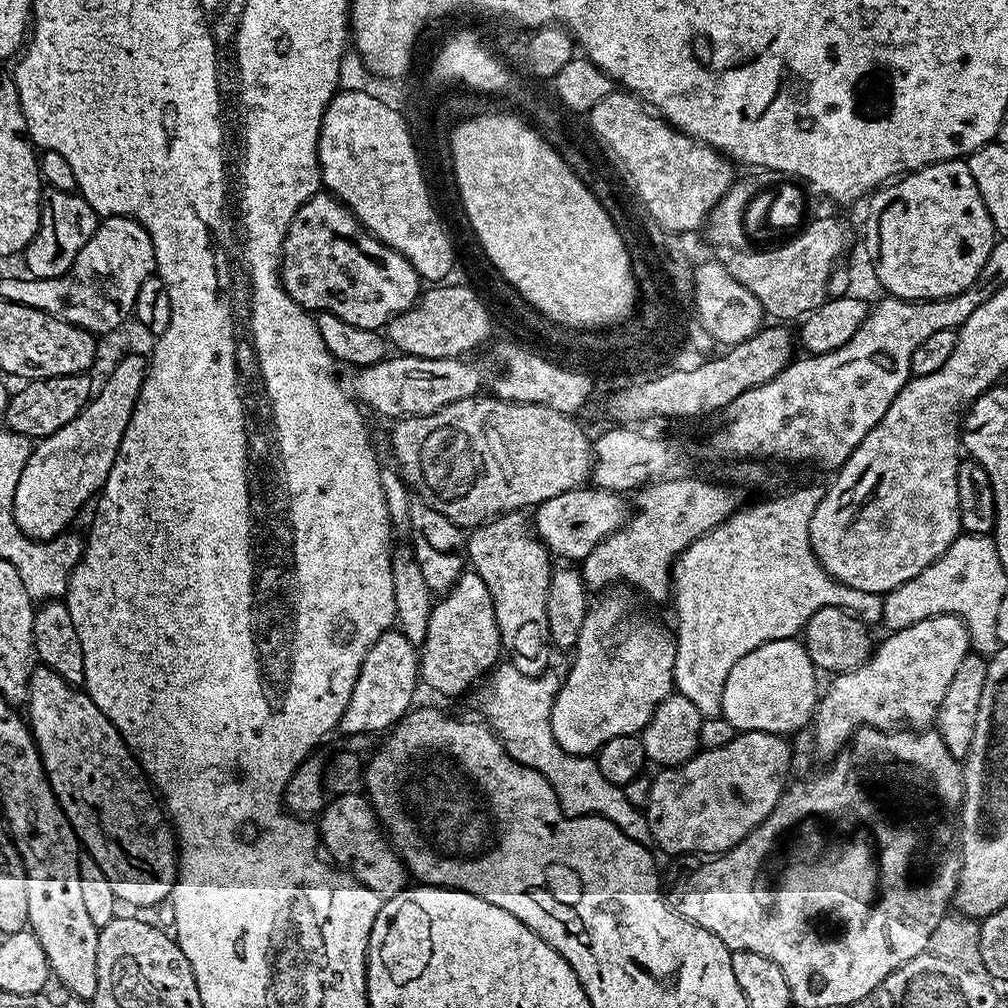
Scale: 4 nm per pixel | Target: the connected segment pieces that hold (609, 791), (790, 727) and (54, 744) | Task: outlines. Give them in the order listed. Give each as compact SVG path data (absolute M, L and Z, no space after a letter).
M507 662L497 663L494 669L496 681L484 696L484 716L489 728L500 739L501 746L520 764L533 768L554 790L560 809L566 816L601 816L608 820L622 834L634 842L648 846L653 838L647 815L626 798L623 787L611 784L598 770L595 759L586 756L572 756L554 738L552 729L552 707L562 687L561 673L549 670L531 676L522 674L518 666Z
M796 638L763 643L738 660L726 678L722 692L722 712L738 732L768 732L787 735L811 723L820 685L814 679L818 670L803 643Z
M43 666L33 667L28 682L26 699L26 720L30 725L36 749L44 763L50 786L76 831L83 851L102 866L102 874L110 878L114 894L121 905L133 904L136 908L152 908L169 899L176 884L176 862L178 845L174 829L166 819L161 805L148 797L150 784L146 779L140 761L133 756L128 744L120 737L120 731L113 726L110 718L94 706L88 693L79 687L66 683L54 670Z

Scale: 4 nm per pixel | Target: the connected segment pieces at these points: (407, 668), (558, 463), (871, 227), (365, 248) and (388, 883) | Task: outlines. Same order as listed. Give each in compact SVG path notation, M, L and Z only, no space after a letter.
M389 630L387 632L383 632L383 634L380 635L379 638L375 640L373 644L368 647L368 653L366 654L366 658L362 662L362 670L358 674L358 678L354 682L354 690L350 694L350 702L346 702L346 710L344 711L344 713L342 714L342 718L340 719L338 725L339 731L341 733L344 731L345 734L348 736L360 736L363 734L363 732L380 732L379 734L387 733L413 707L414 701L412 701L412 699L414 699L416 696L416 684L418 688L419 680L420 680L420 658L418 655L417 645L411 644L411 642L409 642L400 633L399 630Z
M477 394L470 398L462 398L458 402L450 402L450 406L442 406L437 412L431 412L425 416L405 416L397 419L393 423L396 425L392 428L392 456L396 459L394 464L400 475L404 477L404 483L415 489L421 499L439 514L445 515L461 530L479 528L480 525L487 524L493 516L502 516L505 512L528 510L554 498L557 494L566 494L566 490L581 487L589 479L594 459L593 441L590 436L588 440L587 434L572 421L575 419L569 413L559 412L545 404L516 404L512 400L501 400L495 394L484 395Z
M967 159L939 160L937 164L927 164L885 183L871 193L868 202L864 244L872 259L872 272L877 282L888 291L885 293L889 297L913 302L945 300L947 296L965 292L971 284L979 281L980 271L990 258L998 233L986 210L986 202L982 202L982 194L978 194Z
M324 190L310 197L290 222L288 233L284 235L284 248L280 252L280 282L292 301L309 313L338 314L338 318L342 318L342 322L350 322L350 326L377 330L383 329L388 321L419 301L422 293L422 278L414 266L410 266L408 259L368 233L347 206Z
M359 791L333 795L325 803L323 812L319 813L318 835L323 851L339 867L350 869L356 879L361 880L380 897L387 898L398 894L409 883L410 873L405 868L400 853L392 847L392 842L388 839L375 810L368 803L367 795Z

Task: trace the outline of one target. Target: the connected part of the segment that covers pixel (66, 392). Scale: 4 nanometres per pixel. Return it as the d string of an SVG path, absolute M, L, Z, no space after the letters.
M81 374L27 381L17 392L9 395L8 405L2 413L2 423L11 432L29 438L43 438L54 434L54 430L62 430L62 426L66 426L66 422L74 422L74 418L78 418L80 411L93 399L94 383L90 377Z

